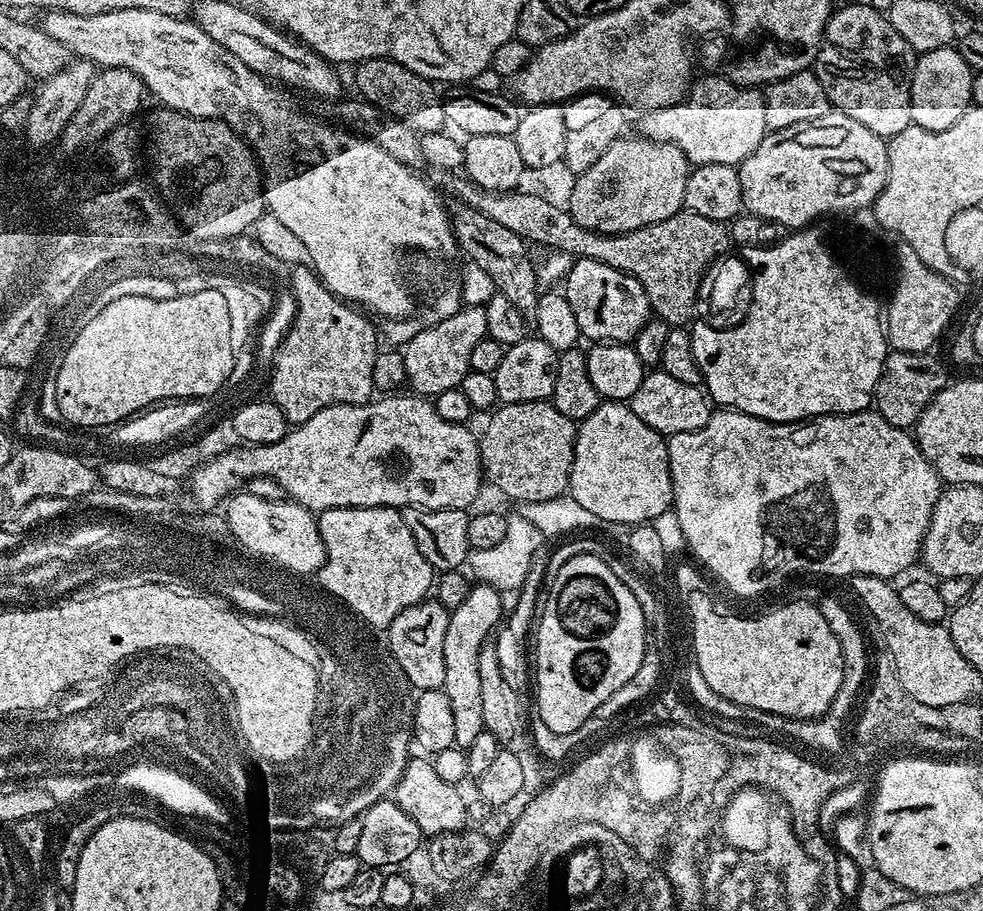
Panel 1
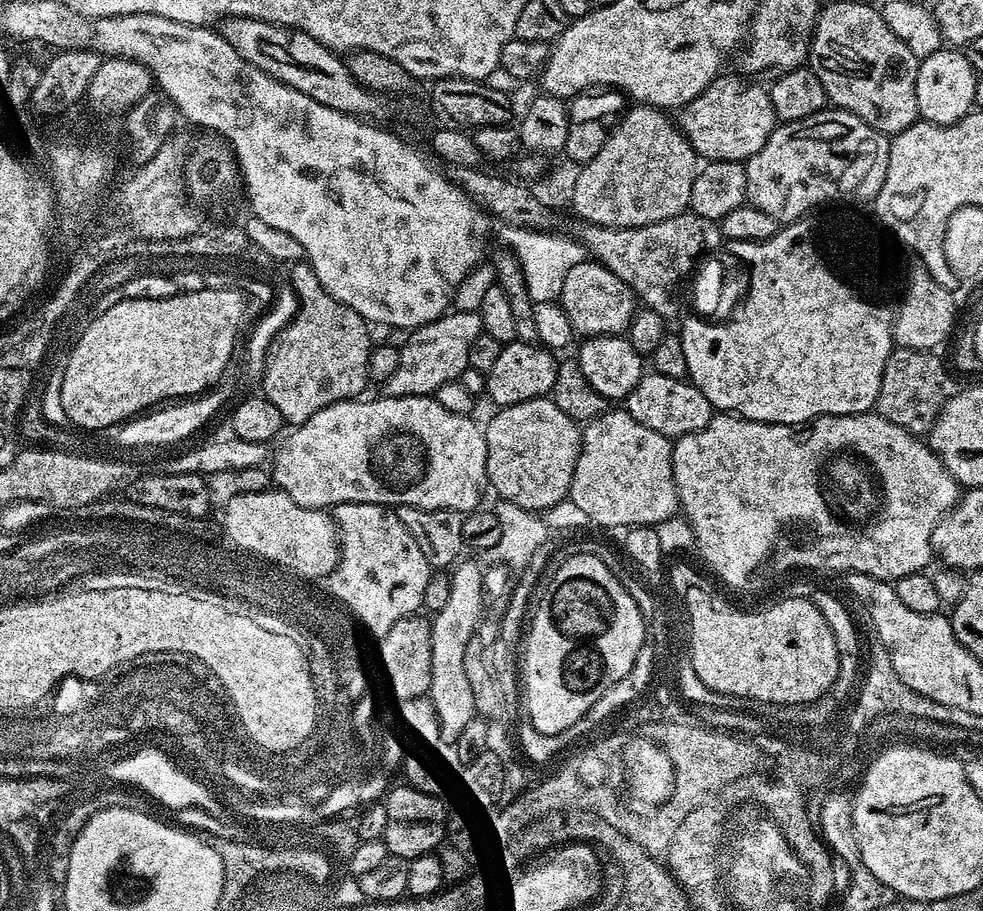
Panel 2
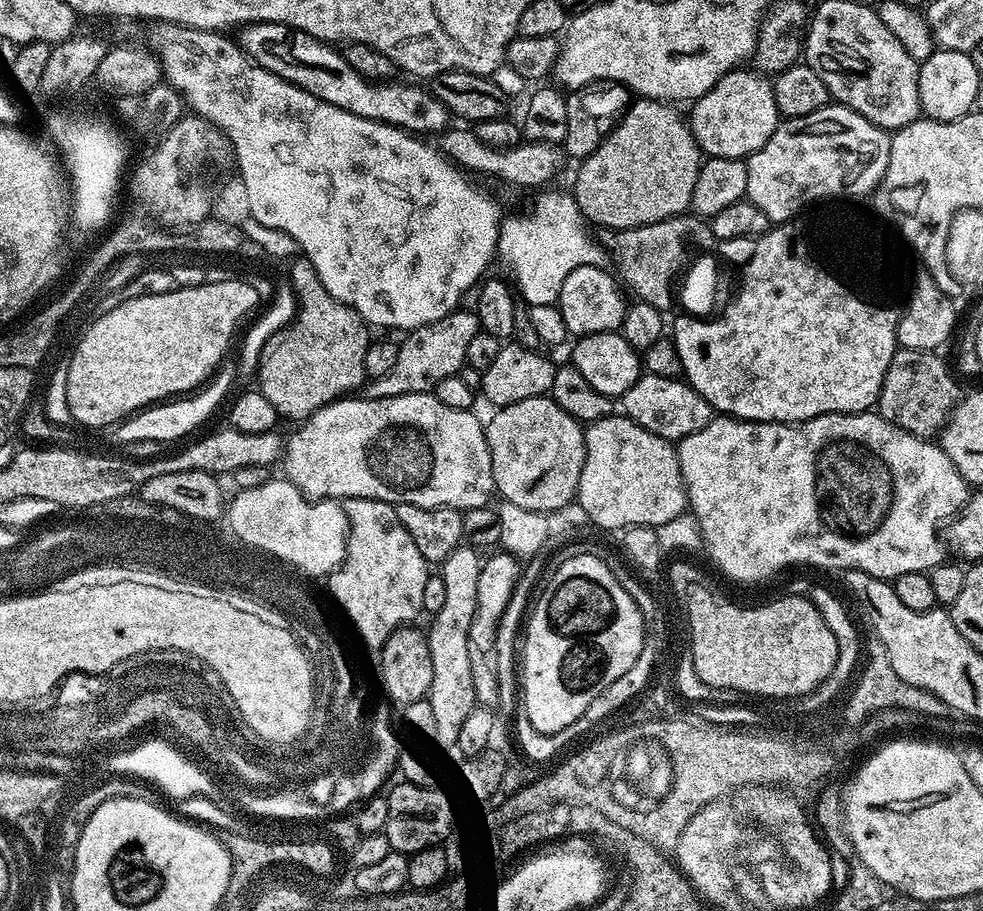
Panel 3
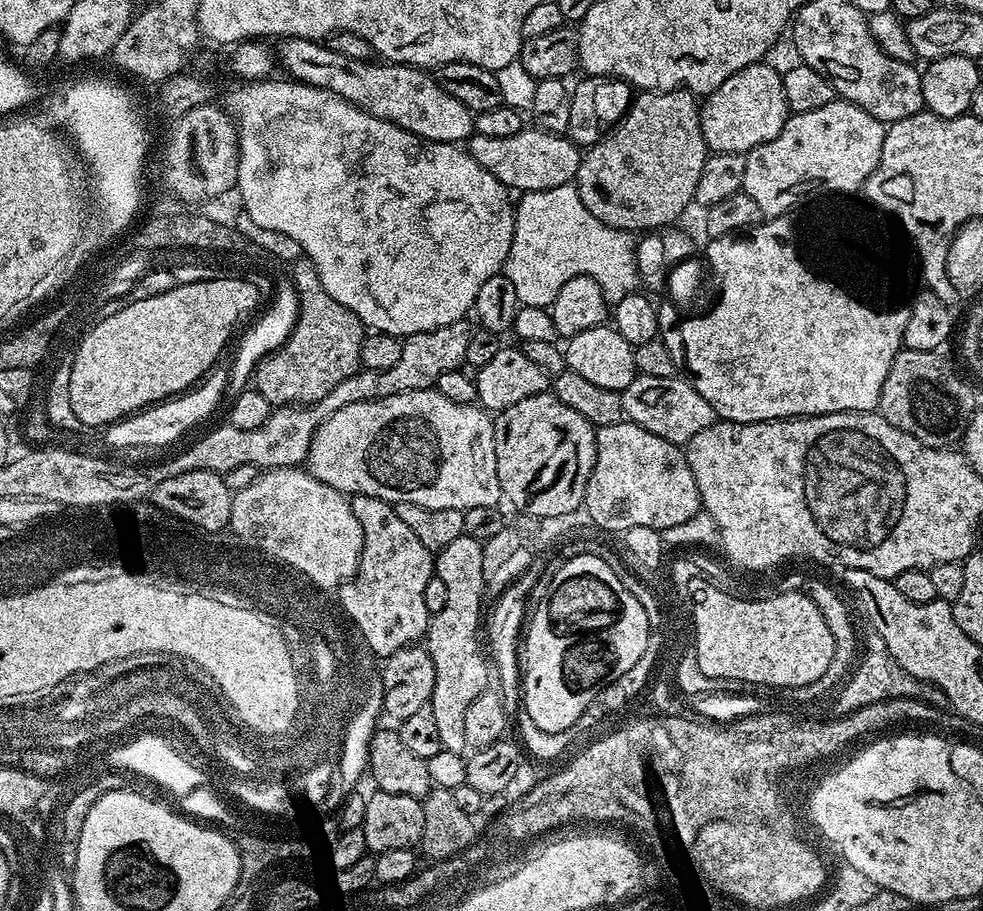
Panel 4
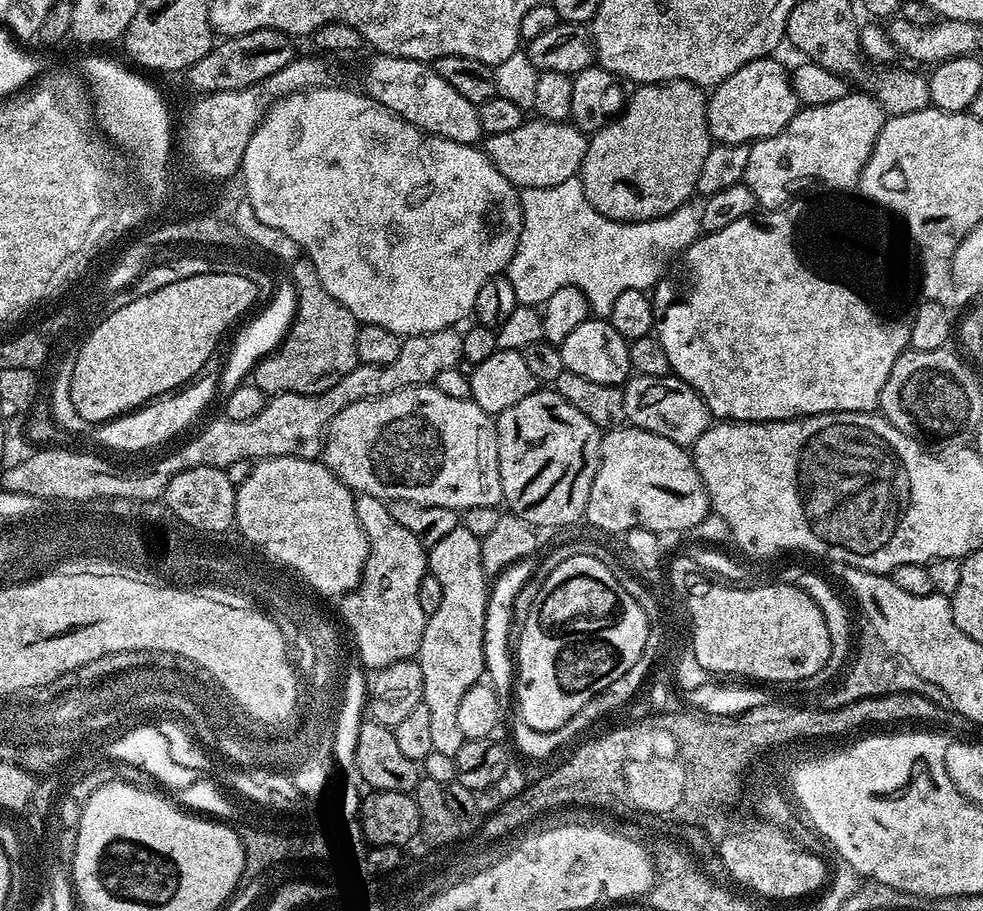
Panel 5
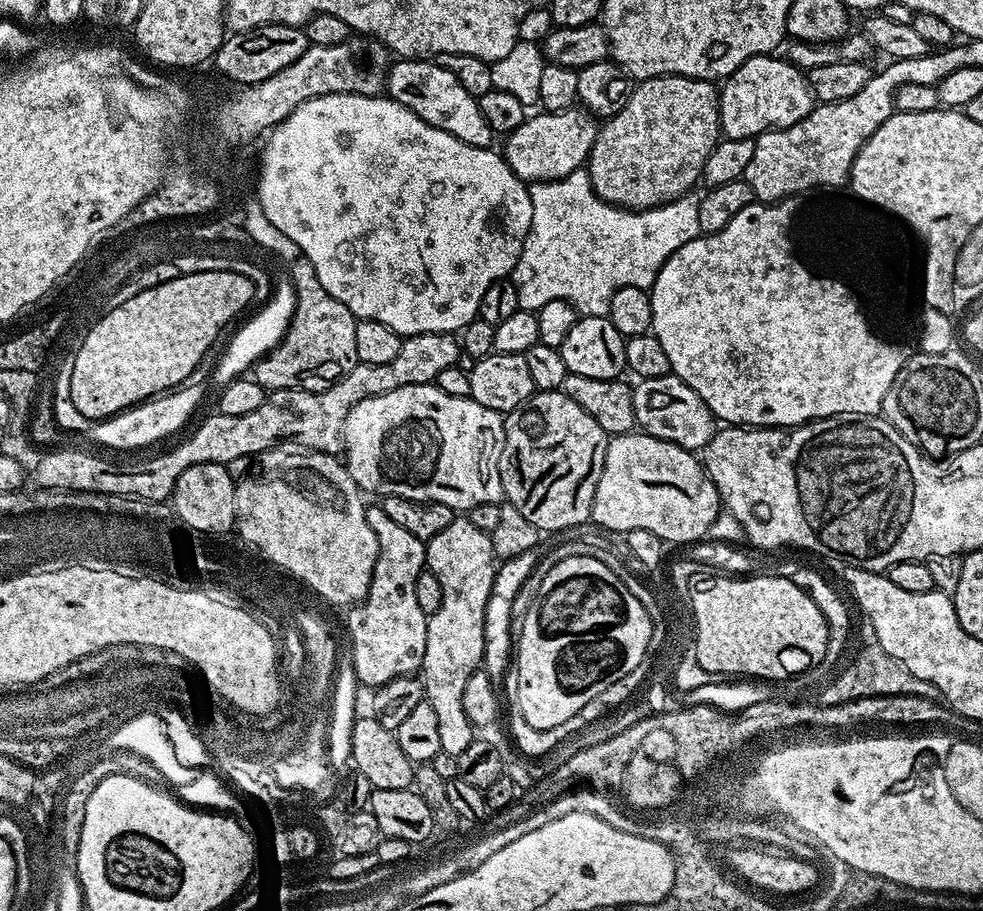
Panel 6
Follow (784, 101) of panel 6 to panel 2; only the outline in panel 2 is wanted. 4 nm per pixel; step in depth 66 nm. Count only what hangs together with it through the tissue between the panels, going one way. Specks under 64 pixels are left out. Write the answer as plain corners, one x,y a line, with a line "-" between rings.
721,74
712,81
698,98
684,105
678,116
678,127
685,138
692,143
697,157
709,160
739,160
746,162
770,138
778,121
768,97
768,88
759,88
756,82
739,80
736,76

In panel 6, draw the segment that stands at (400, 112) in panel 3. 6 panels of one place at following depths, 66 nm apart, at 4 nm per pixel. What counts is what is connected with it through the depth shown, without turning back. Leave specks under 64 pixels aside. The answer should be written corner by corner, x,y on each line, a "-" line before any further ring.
397,59
388,70
386,95
388,99
406,106
406,110
418,114
422,122
443,132
449,132
451,136
470,146
493,147
494,133
490,122
482,118
479,99
469,94
463,88
462,82
458,82
458,78
454,78
454,74
450,74
450,70
443,68
435,59

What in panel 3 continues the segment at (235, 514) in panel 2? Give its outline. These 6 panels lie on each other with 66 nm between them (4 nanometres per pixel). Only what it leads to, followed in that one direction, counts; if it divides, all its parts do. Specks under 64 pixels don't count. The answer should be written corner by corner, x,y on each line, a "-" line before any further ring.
270,478
264,485
237,491
226,508
228,528
232,534
240,533
252,544
296,561
301,568
324,572
338,559
344,559
348,546
348,519
343,503
331,498
311,500
287,478
279,479

